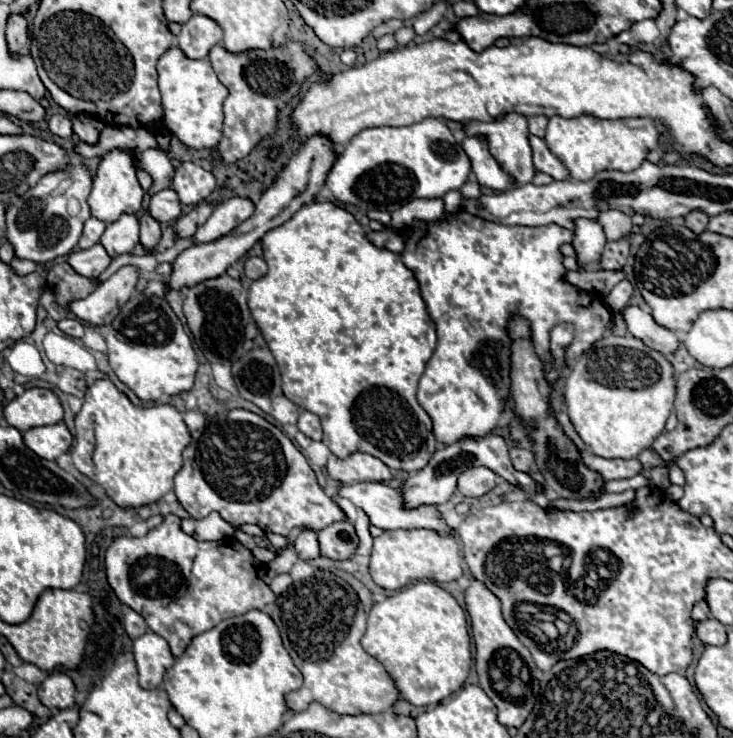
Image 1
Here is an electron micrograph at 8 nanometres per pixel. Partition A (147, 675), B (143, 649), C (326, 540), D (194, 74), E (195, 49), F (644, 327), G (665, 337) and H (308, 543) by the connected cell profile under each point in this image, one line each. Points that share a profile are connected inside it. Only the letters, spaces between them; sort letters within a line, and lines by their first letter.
A B
C
D
E
F G
H

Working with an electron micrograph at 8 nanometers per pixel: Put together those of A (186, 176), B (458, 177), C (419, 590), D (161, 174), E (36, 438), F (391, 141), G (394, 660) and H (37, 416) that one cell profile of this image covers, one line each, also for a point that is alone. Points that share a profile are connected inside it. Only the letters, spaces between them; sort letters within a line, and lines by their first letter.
A
B F
C G
D
E
H

